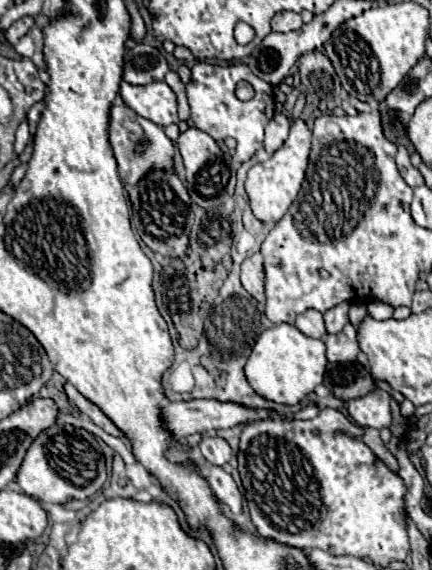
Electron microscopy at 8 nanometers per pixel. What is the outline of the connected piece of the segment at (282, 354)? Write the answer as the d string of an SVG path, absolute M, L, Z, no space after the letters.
M280 323L266 329L252 347L252 353L246 363L246 377L252 389L258 395L284 405L296 405L308 393L312 393L314 387L322 383L324 371L326 371L324 341L306 337L290 323Z

